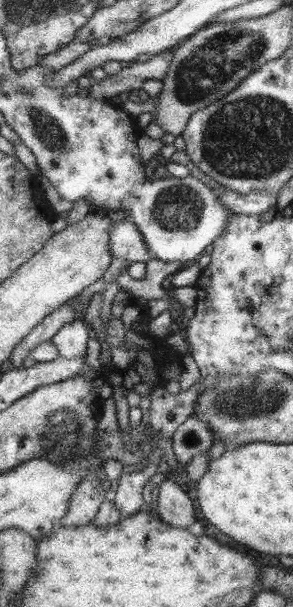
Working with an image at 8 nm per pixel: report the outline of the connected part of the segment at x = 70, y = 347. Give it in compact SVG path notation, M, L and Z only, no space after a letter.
M84 319L74 320L74 322L62 328L54 336L54 343L60 348L61 356L67 358L78 358L86 356L88 343L94 337L94 332L89 323Z

